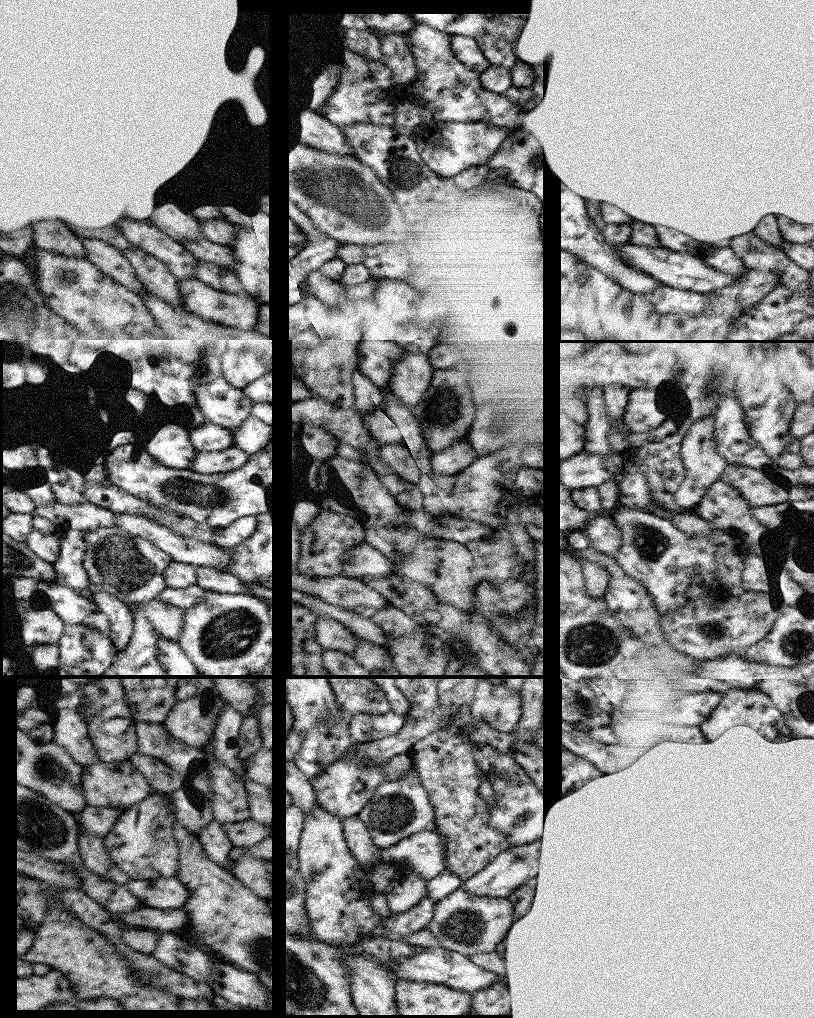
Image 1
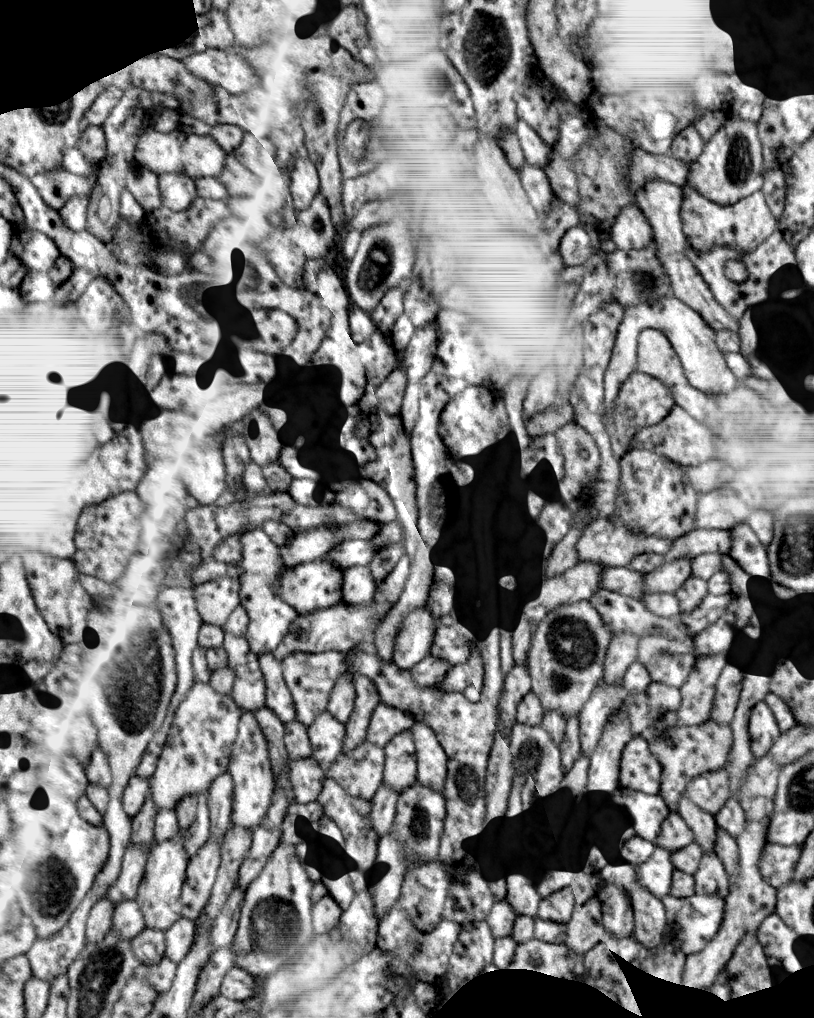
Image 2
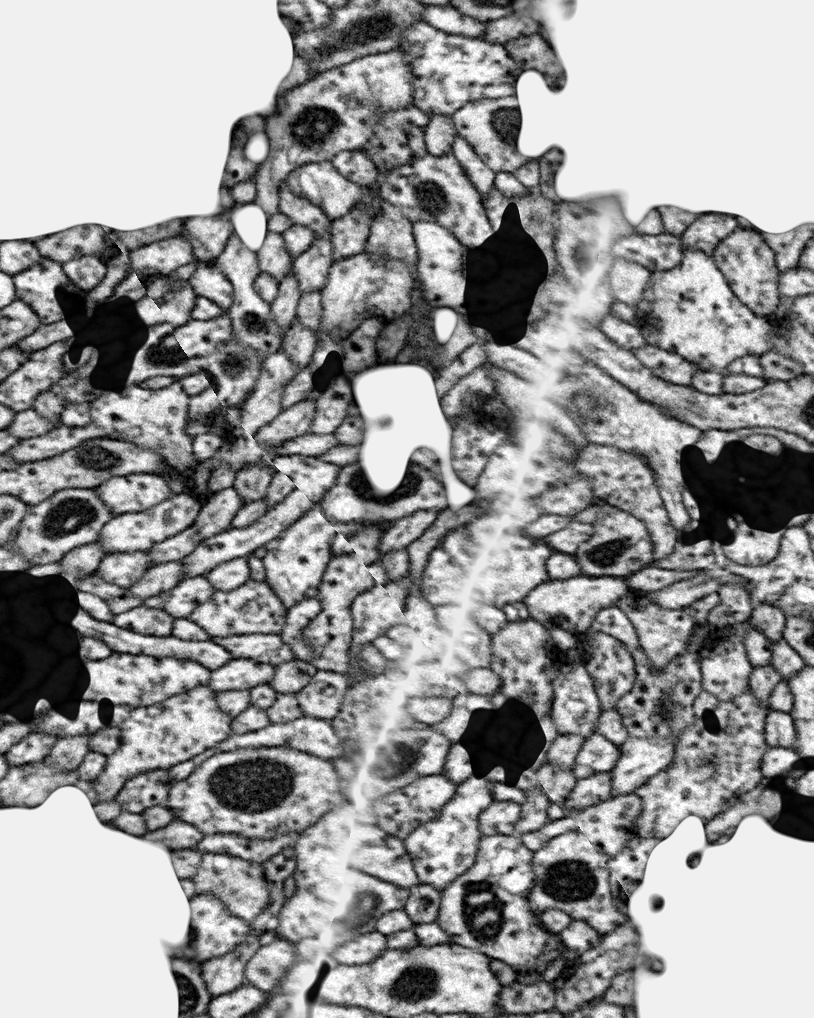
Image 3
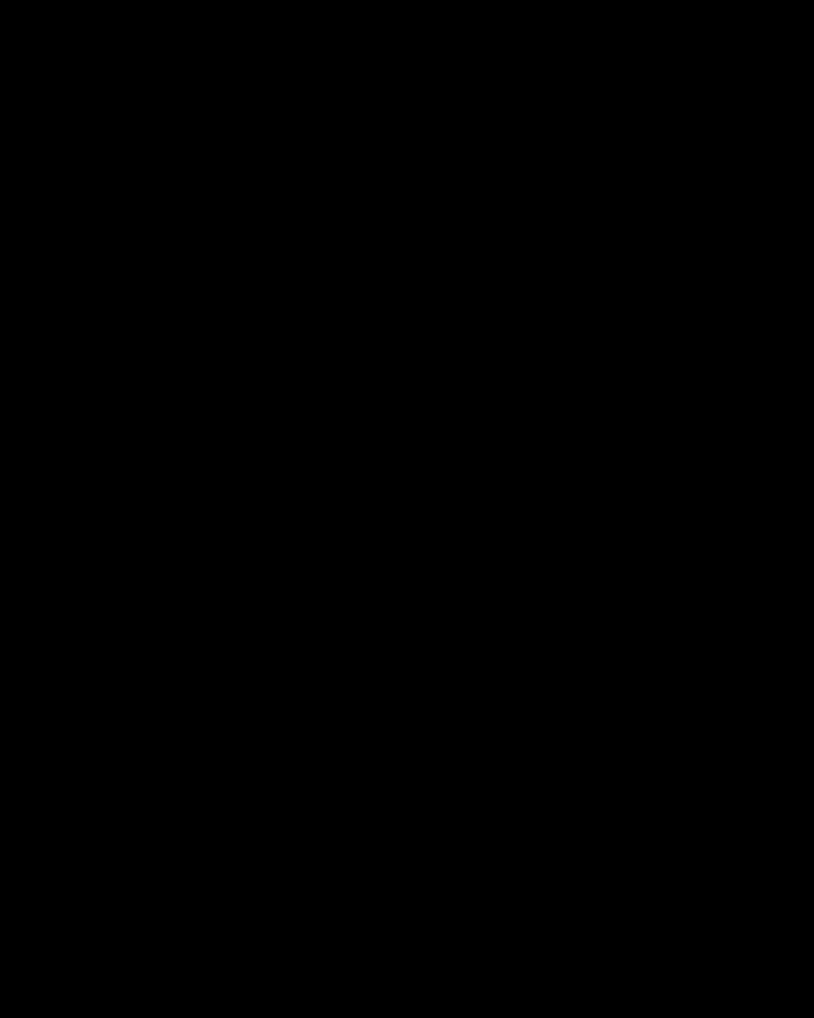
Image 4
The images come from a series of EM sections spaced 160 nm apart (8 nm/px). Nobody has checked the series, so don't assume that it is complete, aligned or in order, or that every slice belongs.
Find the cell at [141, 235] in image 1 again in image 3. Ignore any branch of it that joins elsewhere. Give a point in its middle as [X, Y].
[37, 746]

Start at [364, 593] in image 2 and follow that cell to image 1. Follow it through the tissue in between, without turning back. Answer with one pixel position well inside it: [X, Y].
[383, 425]

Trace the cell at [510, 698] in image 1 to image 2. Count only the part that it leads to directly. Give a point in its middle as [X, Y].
[542, 389]

